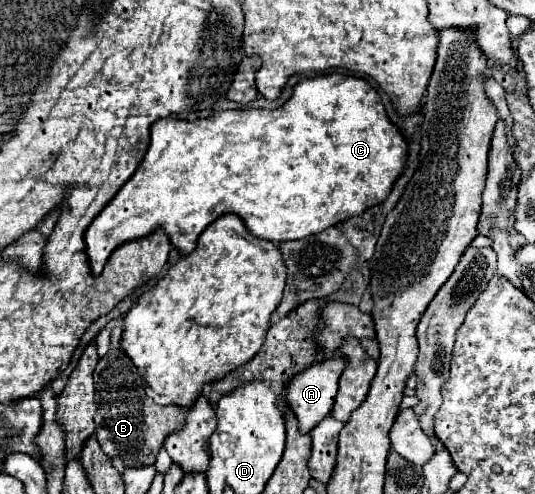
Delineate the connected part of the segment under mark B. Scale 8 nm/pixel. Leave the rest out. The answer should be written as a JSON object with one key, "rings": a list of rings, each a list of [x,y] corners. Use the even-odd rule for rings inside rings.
{"rings":[[[109,350],[97,364],[95,372],[95,424],[97,442],[111,460],[121,460],[125,468],[141,468],[155,464],[159,450],[169,434],[183,428],[185,410],[177,406],[155,404],[143,388],[143,380],[135,370],[135,364],[123,354],[123,350]]]}

